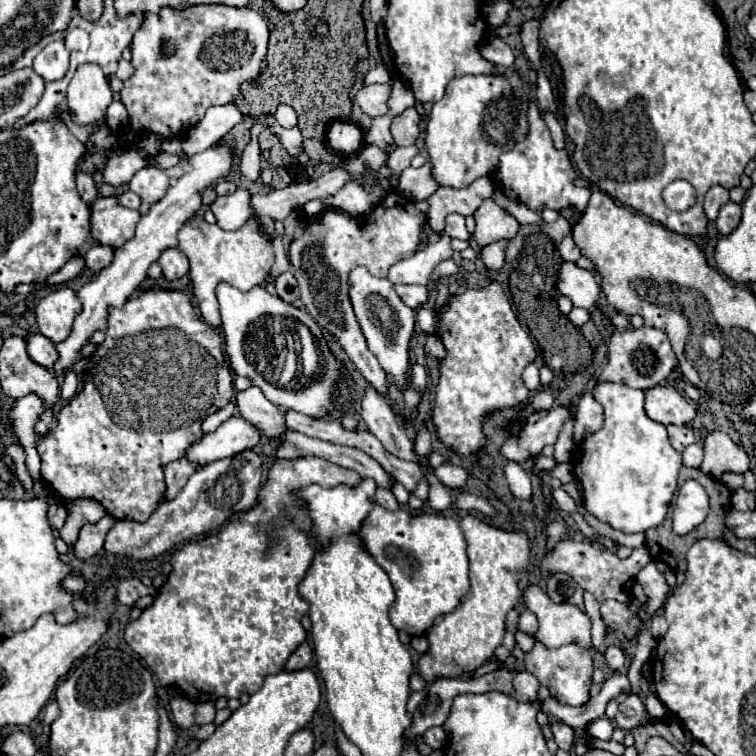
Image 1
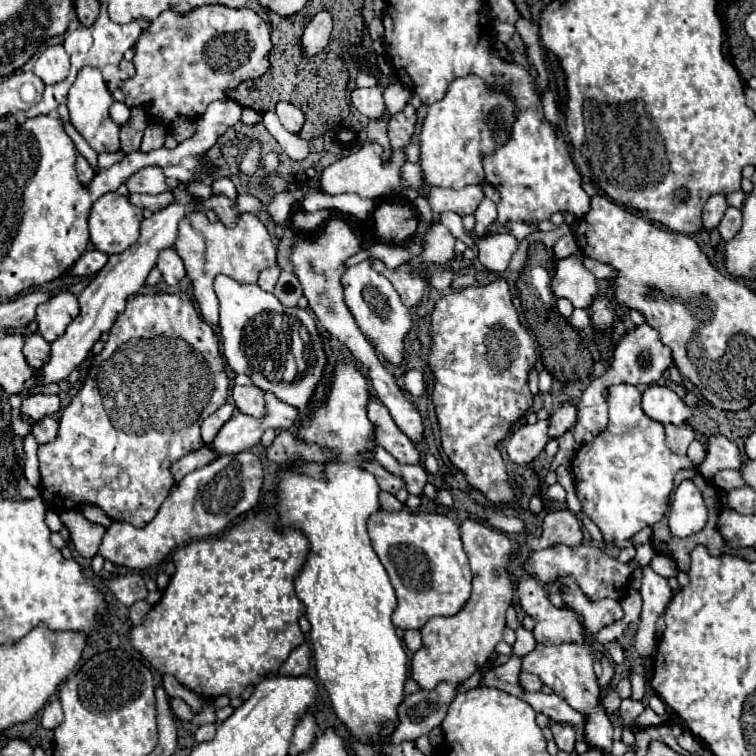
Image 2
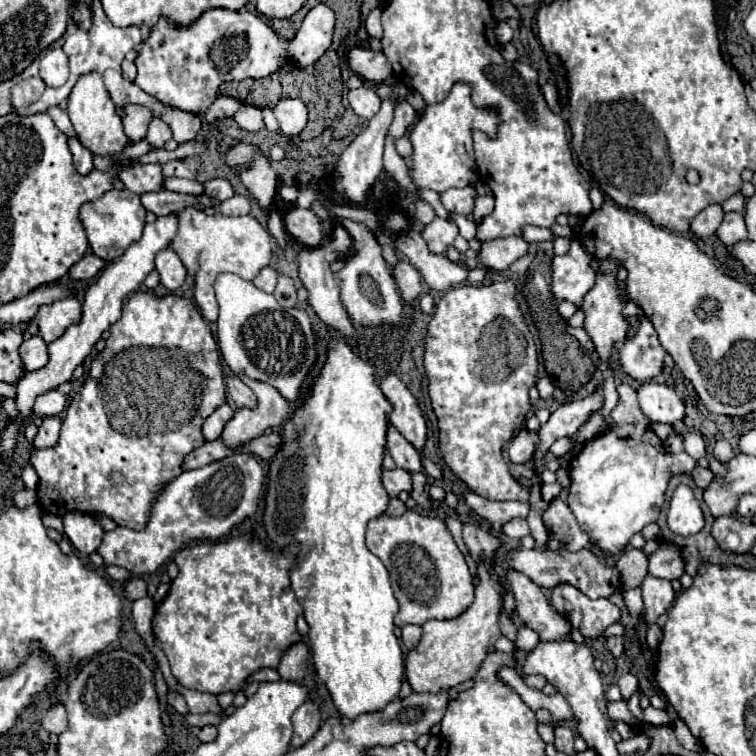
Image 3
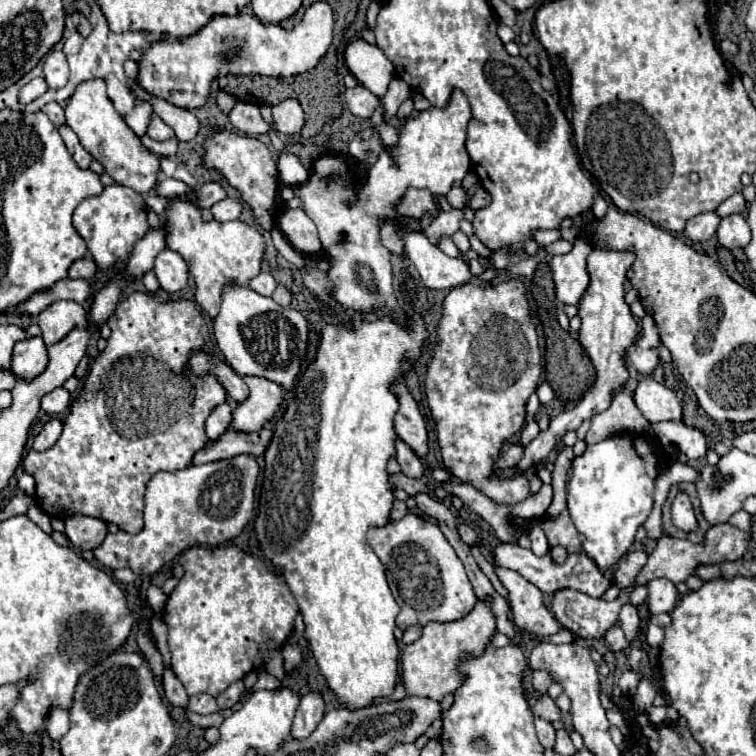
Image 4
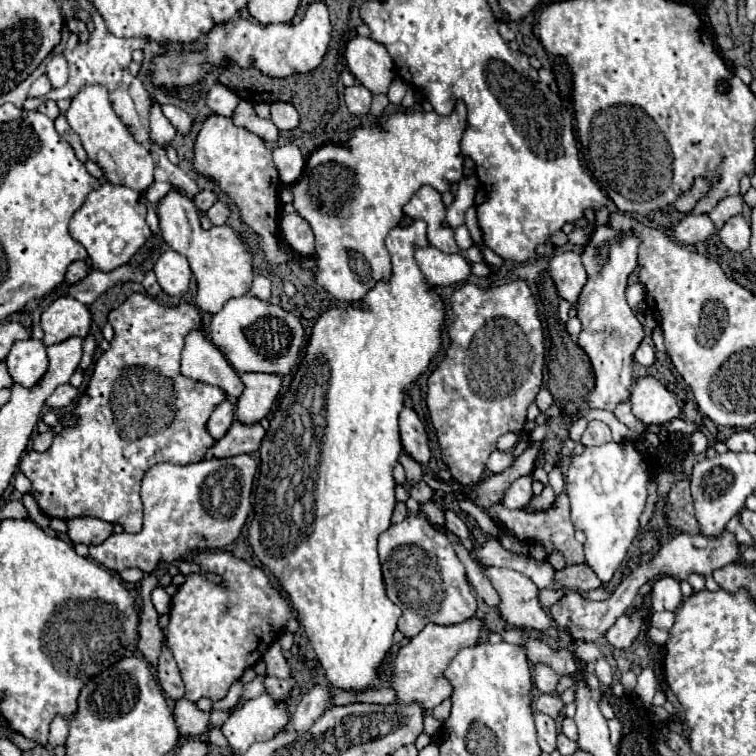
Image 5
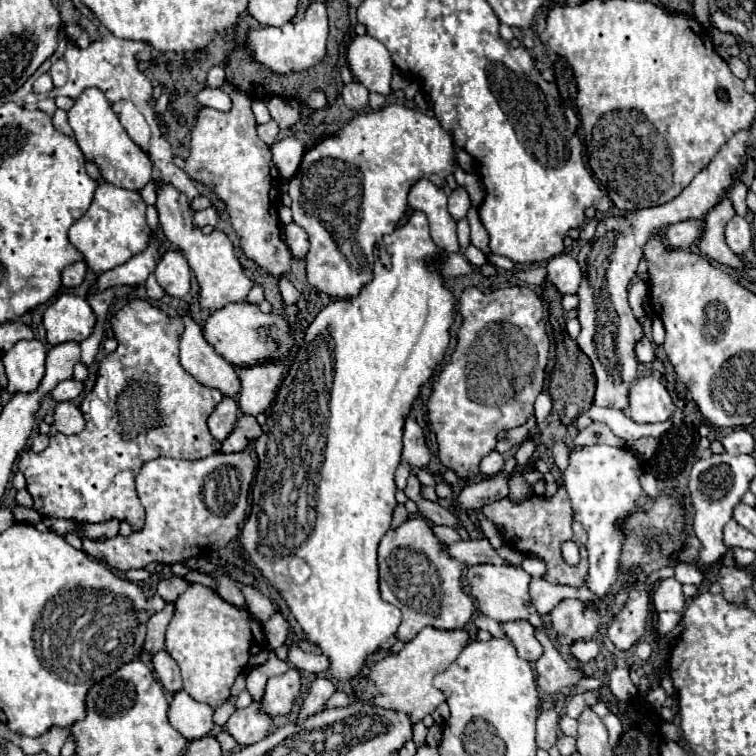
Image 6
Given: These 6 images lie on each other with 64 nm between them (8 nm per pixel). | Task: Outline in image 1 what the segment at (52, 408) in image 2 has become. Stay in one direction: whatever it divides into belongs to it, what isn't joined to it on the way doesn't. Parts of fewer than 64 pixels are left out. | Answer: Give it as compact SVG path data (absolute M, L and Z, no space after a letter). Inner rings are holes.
M34 394L14 400L14 404L8 408L8 424L12 432L18 436L22 448L26 450L26 466L30 470L32 480L40 478L40 458L36 452L38 436L34 436L34 424L38 422L42 408L42 400L38 400L38 396Z

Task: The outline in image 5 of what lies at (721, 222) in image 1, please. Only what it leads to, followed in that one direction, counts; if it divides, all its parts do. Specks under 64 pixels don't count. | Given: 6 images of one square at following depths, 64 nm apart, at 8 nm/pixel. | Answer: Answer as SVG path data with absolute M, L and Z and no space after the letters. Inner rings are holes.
M732 216L726 220L722 230L718 232L720 242L732 250L732 252L744 252L750 244L750 224L744 220L744 216Z

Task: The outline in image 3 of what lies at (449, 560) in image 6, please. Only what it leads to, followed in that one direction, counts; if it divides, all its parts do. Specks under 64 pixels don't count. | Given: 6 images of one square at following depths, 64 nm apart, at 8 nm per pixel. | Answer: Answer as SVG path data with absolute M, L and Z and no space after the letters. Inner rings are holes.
M406 510L404 516L396 518L384 514L368 522L366 542L370 552L374 552L390 572L390 584L400 604L400 610L394 616L396 626L422 626L432 618L450 620L472 604L474 580L444 518L422 516L412 510Z

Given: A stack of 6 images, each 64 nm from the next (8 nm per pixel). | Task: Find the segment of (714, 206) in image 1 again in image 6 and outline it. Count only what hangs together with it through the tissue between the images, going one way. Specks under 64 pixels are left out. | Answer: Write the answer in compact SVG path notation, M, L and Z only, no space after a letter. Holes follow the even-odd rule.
M682 220L670 226L670 230L666 230L666 242L672 248L690 248L698 238L702 238L706 230L704 220Z

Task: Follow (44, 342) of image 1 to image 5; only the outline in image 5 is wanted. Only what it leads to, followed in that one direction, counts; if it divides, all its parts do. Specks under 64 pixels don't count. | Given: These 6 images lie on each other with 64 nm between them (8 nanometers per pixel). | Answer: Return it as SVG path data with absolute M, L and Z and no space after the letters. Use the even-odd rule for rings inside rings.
M34 338L16 342L6 358L6 366L14 382L22 384L24 388L32 388L48 368L44 342Z

